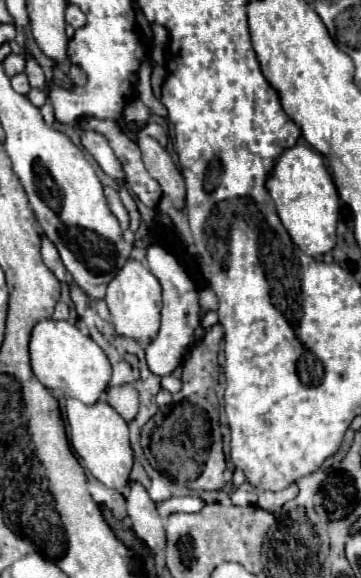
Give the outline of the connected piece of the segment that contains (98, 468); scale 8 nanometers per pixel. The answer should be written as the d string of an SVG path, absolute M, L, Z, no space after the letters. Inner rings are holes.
M68 398L66 414L68 414L66 416L68 425L60 412L64 426L66 426L68 446L80 458L80 462L84 466L84 476L86 476L86 470L92 474L92 478L96 478L104 486L108 486L112 490L122 490L128 484L128 472L134 462L130 442L128 442L128 424L122 420L122 416L112 406L108 406L106 400L98 400L96 404L86 406L78 400Z

